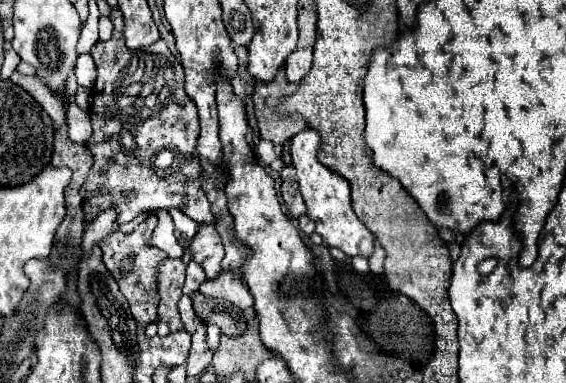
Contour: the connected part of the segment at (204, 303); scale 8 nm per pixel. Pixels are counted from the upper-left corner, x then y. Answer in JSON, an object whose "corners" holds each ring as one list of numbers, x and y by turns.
{"corners":[[195,293,193,297,193,309,197,317,207,325,217,325,223,335,227,337,239,337,247,329,247,321,243,317,243,311,235,305,229,307,227,301,209,299,203,293]]}

